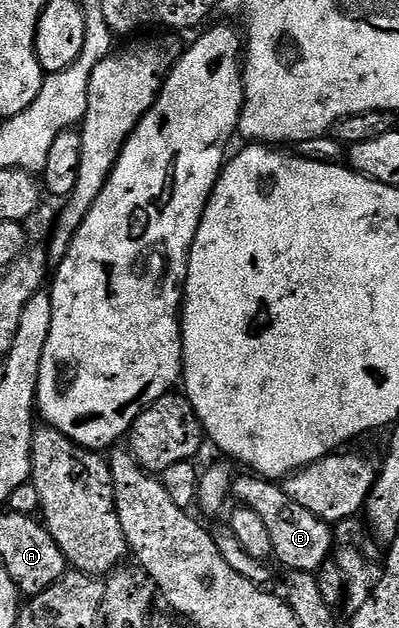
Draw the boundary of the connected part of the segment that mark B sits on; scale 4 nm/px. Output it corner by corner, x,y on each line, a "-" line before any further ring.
245,472
245,475
238,477
233,483
231,491
234,499
242,506
251,508
259,520
263,520
267,533
271,535
271,548
273,558
281,561
285,565
286,571
302,570
308,574
314,573
323,565
330,561
333,553
333,531
330,523
319,520
312,512
307,512
276,481
252,473

